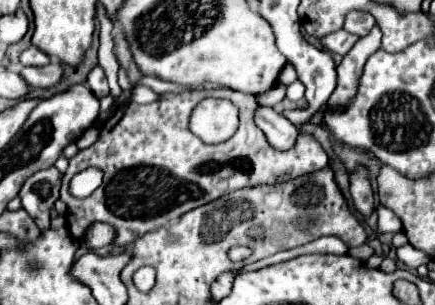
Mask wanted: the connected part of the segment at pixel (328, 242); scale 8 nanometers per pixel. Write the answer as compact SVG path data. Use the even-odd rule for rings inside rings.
M319 237L311 243L305 243L305 245L299 245L299 247L293 247L293 249L287 249L287 251L281 251L273 257L267 257L267 259L261 259L257 263L251 263L247 265L243 271L253 271L253 269L259 269L259 267L265 267L265 265L275 265L279 261L289 261L293 257L299 257L299 255L307 255L307 253L333 253L333 255L345 255L349 251L349 247L339 239L339 237Z

